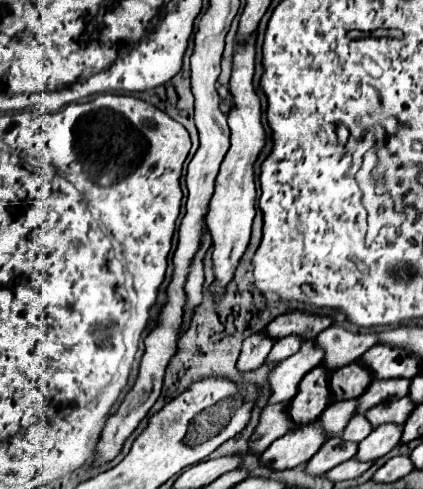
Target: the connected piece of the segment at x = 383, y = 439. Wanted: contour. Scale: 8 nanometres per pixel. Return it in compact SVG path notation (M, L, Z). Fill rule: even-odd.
M380 424L372 430L370 436L366 436L360 442L360 450L356 454L358 460L376 460L388 454L402 436L402 426L400 424Z

